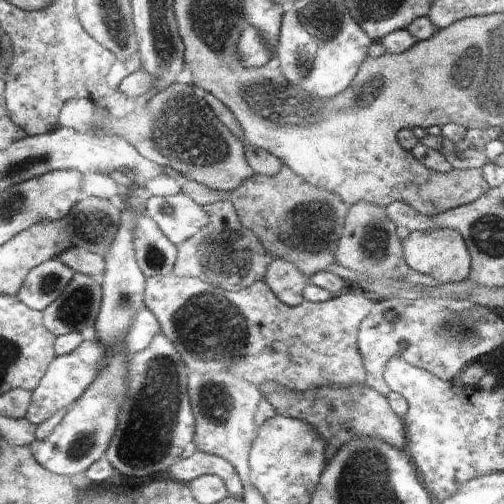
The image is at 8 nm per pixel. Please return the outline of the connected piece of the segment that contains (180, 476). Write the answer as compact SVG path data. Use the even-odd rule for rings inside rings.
M196 450L192 456L181 459L170 468L171 476L178 482L188 483L202 475L216 475L225 484L230 497L242 498L242 484L236 476L234 468L226 459L222 460L218 455L204 454Z

